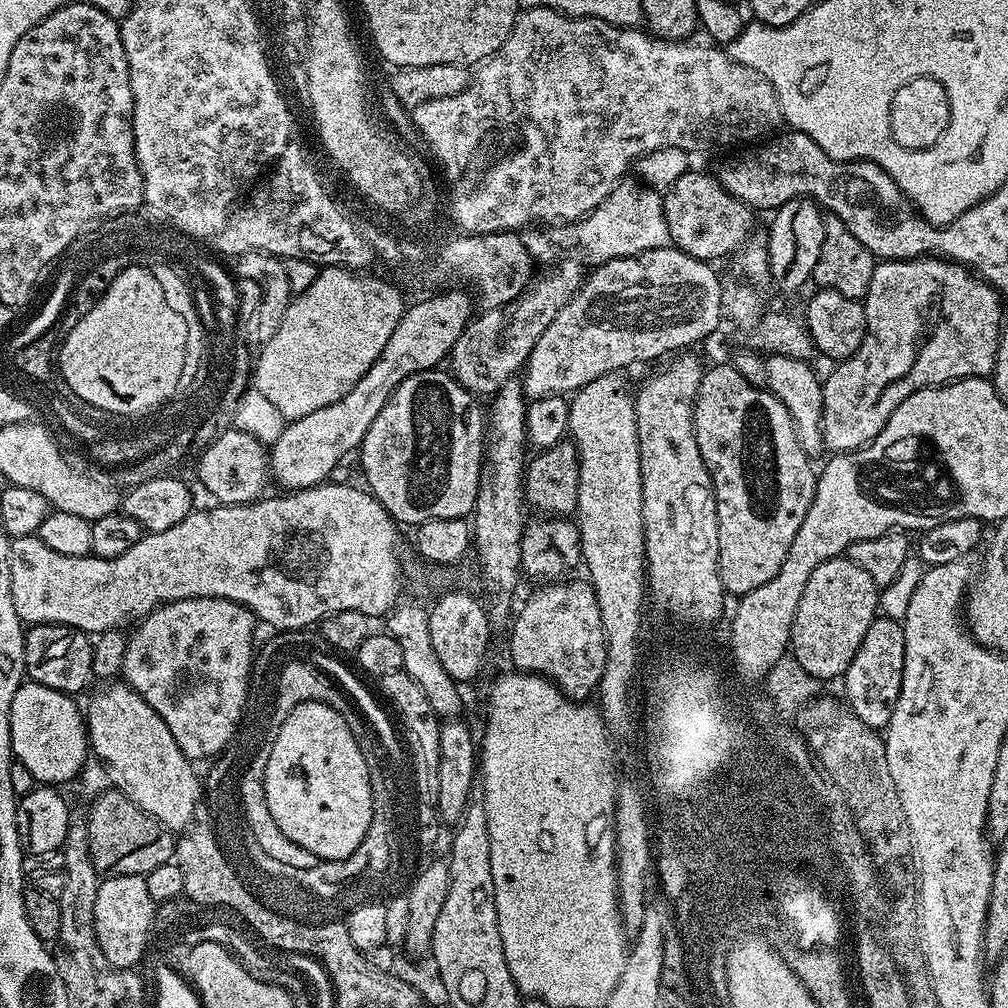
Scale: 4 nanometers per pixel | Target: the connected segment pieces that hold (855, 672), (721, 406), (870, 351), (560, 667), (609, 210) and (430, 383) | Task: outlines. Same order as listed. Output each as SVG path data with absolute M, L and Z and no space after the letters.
M883 614L877 615L870 630L866 630L866 638L862 638L862 646L858 646L858 654L854 654L854 662L850 662L842 677L844 696L849 704L847 707L851 715L857 716L867 728L887 729L890 714L894 714L894 706L902 690L905 662L906 638L903 623Z
M731 363L716 364L713 368L709 367L705 371L698 390L698 398L696 399L694 430L698 438L698 450L702 454L702 462L710 474L712 489L716 495L722 586L725 593L732 595L733 592L733 597L739 598L750 590L758 590L758 586L762 586L762 582L770 582L770 578L774 578L774 574L778 574L778 566L782 566L783 560L786 559L786 554L790 550L790 542L794 542L794 534L798 534L798 526L802 526L802 518L806 518L806 510L810 510L810 502L814 502L814 490L816 489L818 472L815 467L812 469L812 464L814 464L813 457L804 453L796 437L794 422L790 418L790 410L786 410L786 406L782 406L780 399L774 393L768 391L767 387L759 388L750 382L746 382L746 378L742 378L742 374L738 374L738 370L734 370Z
M916 254L910 260L886 260L877 263L874 278L870 278L870 290L864 295L862 301L866 314L866 334L862 346L850 358L839 361L833 367L836 369L828 377L825 375L822 380L824 385L822 430L824 431L824 446L829 453L854 452L856 449L864 447L865 444L869 444L886 426L890 414L894 414L894 410L898 410L898 406L902 406L902 402L906 402L906 398L910 398L910 394L914 394L918 390L935 388L941 384L950 384L953 380L965 380L971 376L988 378L996 371L996 355L998 354L1002 331L1000 323L1004 320L1004 308L1000 305L1002 303L1000 293L991 284L981 280L972 269L957 264L955 260L946 260L936 254L927 255L920 256L920 254Z
M583 579L581 580L574 581L572 588L567 588L564 582L548 582L537 587L540 589L521 608L519 605L510 624L512 637L508 640L508 652L512 655L513 669L548 677L565 696L577 702L587 701L588 695L591 692L593 695L599 689L602 670L606 670L608 649L608 638L604 634L596 592L591 586L586 586Z
M623 180L620 184L591 212L581 220L569 225L559 225L551 232L553 240L564 246L578 246L583 254L599 266L606 261L618 257L637 256L650 249L667 247L669 227L666 226L664 201L661 193L654 191L641 181Z
M447 371L419 372L418 374L410 374L396 387L394 394L390 394L386 406L382 406L382 411L378 413L378 418L374 418L374 422L370 422L370 430L366 430L366 438L360 443L358 449L360 468L364 471L365 482L363 481L363 483L366 485L367 491L376 497L376 501L392 515L393 520L401 525L409 524L409 526L415 526L426 522L430 518L458 518L462 520L473 515L482 483L480 467L484 468L486 464L486 420L485 417L484 420L480 417L480 408L472 400L475 400L473 393L460 385L455 376Z

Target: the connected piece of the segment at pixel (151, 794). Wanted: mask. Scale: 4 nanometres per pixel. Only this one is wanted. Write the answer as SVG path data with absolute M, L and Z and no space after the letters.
M108 682L86 704L88 743L93 757L109 764L111 787L134 806L169 830L184 830L193 823L192 815L202 804L202 780L196 777L193 761L182 754L170 726L129 684Z

